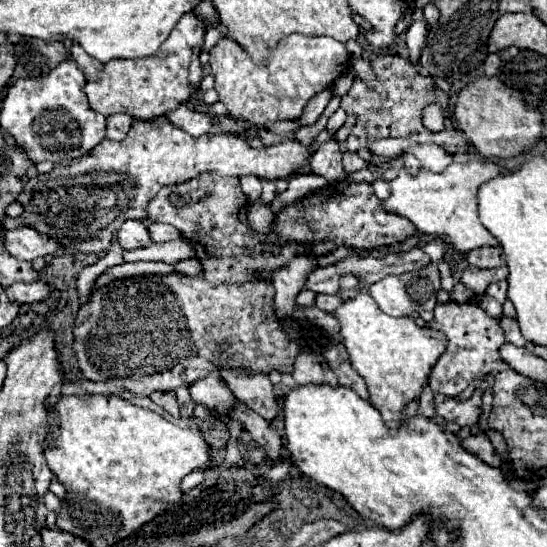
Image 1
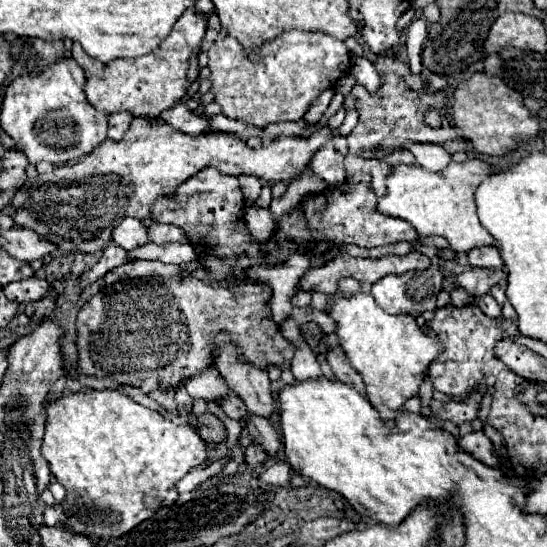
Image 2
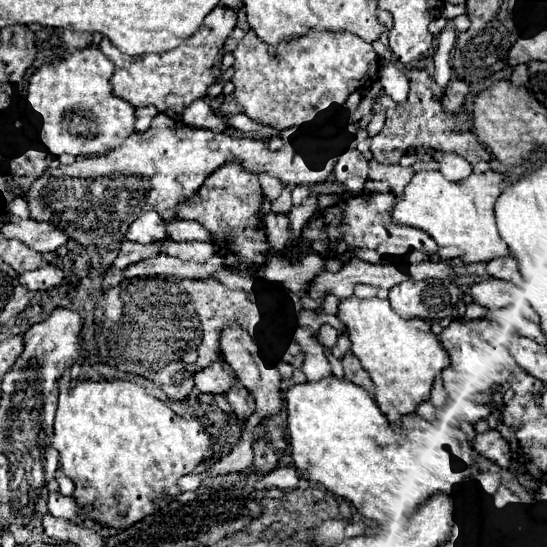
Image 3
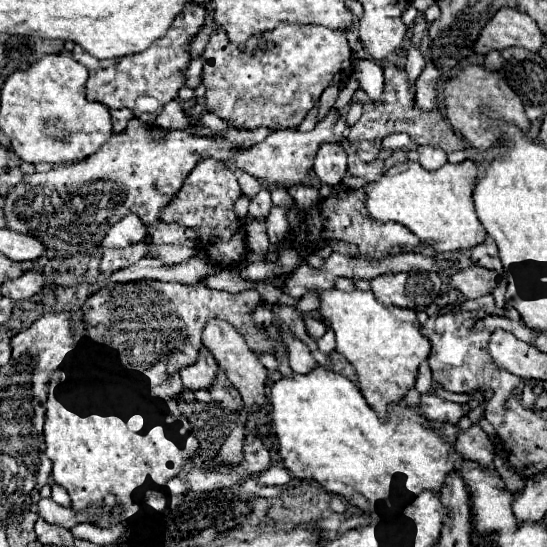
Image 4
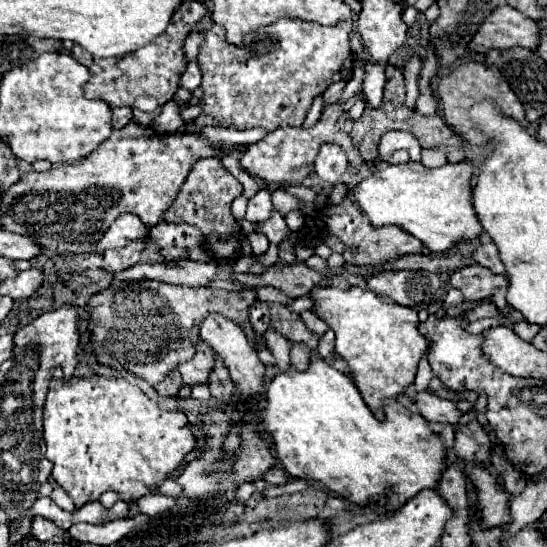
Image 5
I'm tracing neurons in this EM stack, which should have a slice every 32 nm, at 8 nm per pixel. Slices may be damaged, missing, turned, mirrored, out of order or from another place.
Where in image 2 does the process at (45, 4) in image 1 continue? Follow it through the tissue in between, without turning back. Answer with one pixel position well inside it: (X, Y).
(126, 9)

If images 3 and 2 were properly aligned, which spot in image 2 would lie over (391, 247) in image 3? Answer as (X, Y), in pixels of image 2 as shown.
(372, 240)

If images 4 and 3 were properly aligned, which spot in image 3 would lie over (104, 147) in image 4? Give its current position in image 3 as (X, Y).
(127, 141)

